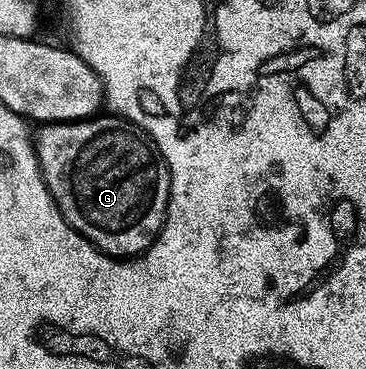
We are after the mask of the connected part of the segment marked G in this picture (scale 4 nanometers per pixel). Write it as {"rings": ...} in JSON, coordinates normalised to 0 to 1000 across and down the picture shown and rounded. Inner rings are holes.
{"rings":[[[251,314],[224,320],[216,331],[120,331],[93,355],[90,382],[96,390],[96,420],[107,436],[107,463],[167,575],[178,585],[183,604],[216,631],[232,650],[257,661],[279,688],[292,688],[301,699],[331,699],[355,705],[377,691],[393,688],[434,634],[434,621],[445,615],[445,599],[456,583],[456,545],[467,518],[467,469],[456,453],[456,436],[445,431],[443,404],[429,388],[388,352],[383,341],[369,341],[342,320],[322,314]]]}

